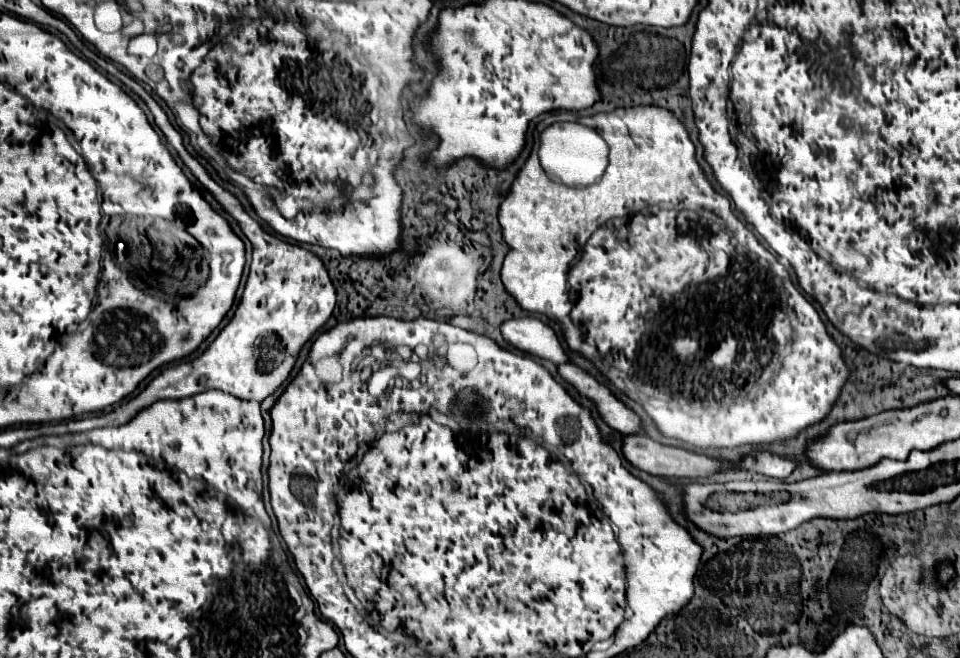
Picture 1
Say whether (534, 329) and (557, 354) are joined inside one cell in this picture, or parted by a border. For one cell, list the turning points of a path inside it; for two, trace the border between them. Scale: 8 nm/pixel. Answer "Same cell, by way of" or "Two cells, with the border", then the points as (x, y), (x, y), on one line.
Same cell, by way of (544, 342)

